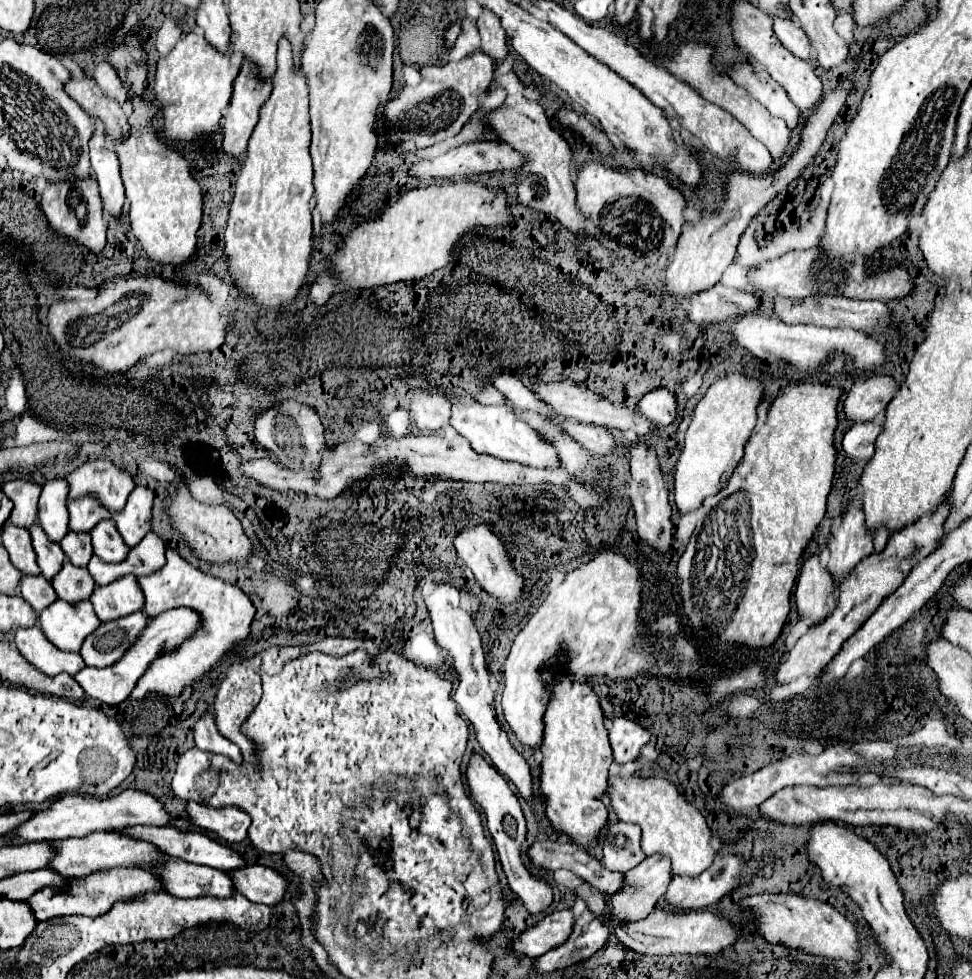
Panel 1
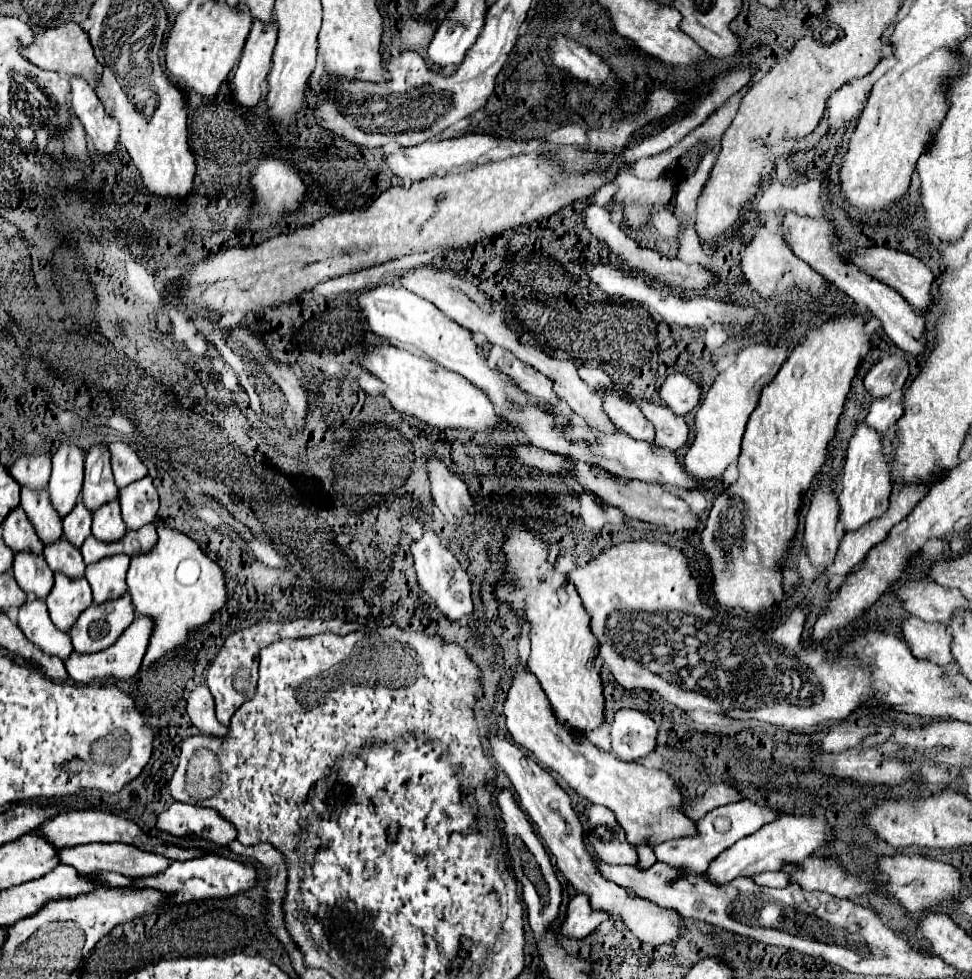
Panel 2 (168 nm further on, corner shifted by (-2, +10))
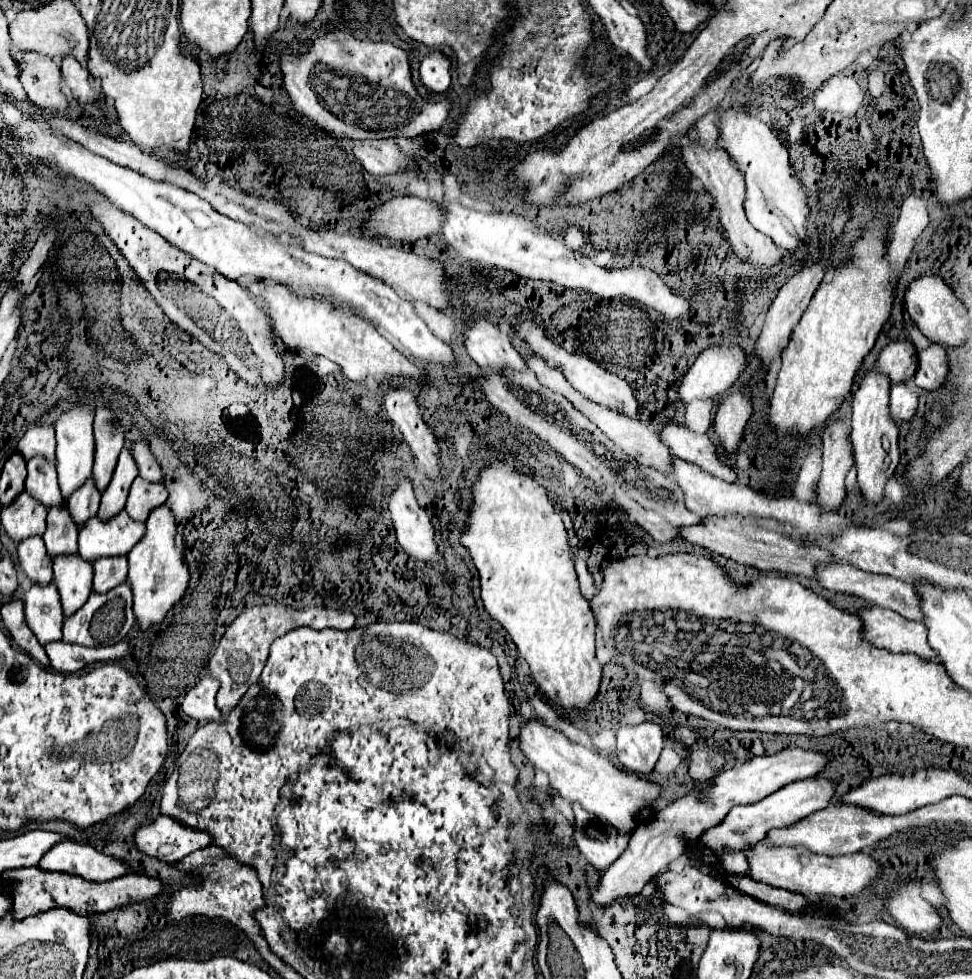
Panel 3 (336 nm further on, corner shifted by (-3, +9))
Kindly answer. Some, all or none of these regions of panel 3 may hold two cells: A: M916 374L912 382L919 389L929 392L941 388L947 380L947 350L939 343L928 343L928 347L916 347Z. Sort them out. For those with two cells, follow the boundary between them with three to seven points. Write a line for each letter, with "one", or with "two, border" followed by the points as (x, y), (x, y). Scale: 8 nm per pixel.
A: one

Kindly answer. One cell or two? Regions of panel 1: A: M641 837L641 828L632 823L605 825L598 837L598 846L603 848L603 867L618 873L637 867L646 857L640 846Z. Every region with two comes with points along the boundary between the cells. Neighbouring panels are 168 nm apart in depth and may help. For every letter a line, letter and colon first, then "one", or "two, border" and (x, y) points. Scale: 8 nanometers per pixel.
A: one

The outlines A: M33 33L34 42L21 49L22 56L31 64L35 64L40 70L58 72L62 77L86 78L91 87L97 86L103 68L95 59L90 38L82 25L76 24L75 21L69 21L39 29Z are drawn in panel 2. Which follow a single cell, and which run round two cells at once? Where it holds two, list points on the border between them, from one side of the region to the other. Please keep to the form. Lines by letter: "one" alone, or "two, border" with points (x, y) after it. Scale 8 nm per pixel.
A: one

